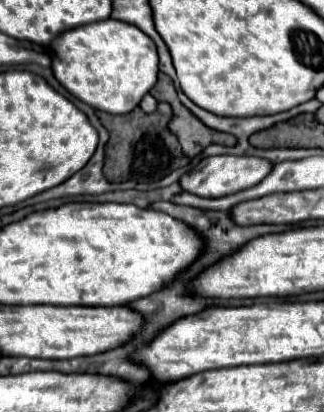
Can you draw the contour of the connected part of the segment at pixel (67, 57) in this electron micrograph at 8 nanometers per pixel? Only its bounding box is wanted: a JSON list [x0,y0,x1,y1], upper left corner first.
[50,21,158,115]

